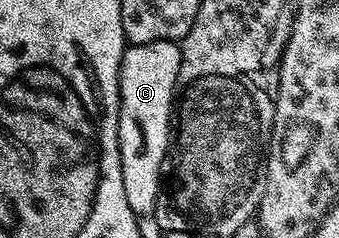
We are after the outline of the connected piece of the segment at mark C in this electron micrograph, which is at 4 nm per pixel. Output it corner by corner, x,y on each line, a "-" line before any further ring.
173,40
130,44
122,53
118,83
118,149
122,159
124,198
128,198
128,206
139,218
153,216
158,201
172,139
174,87
178,85
181,61
181,47

